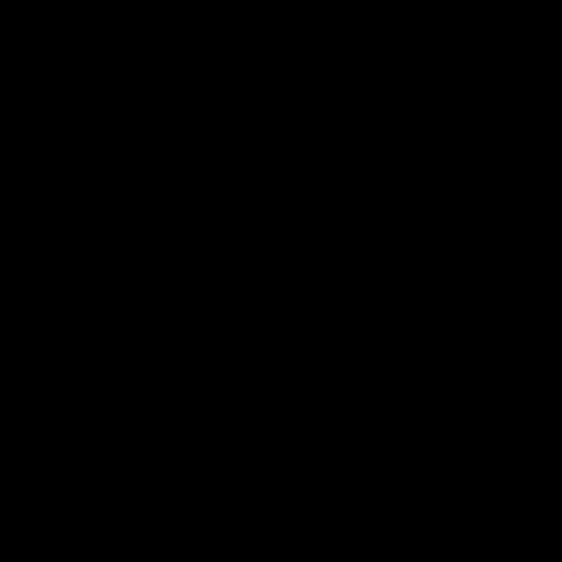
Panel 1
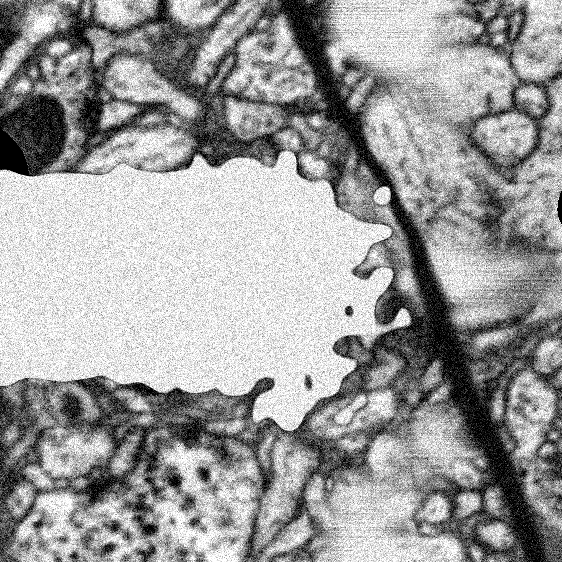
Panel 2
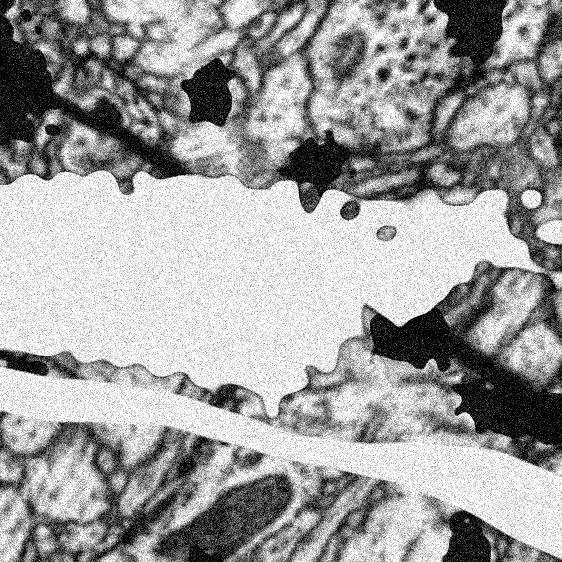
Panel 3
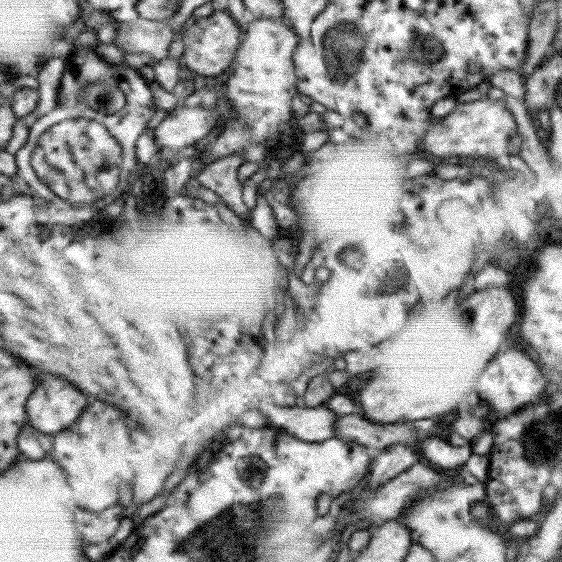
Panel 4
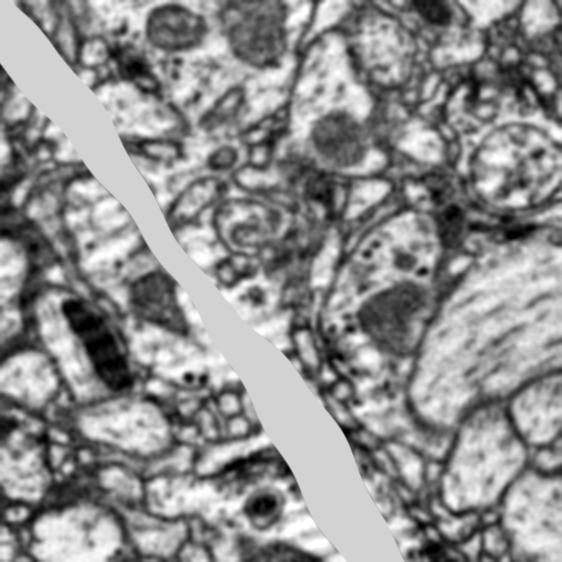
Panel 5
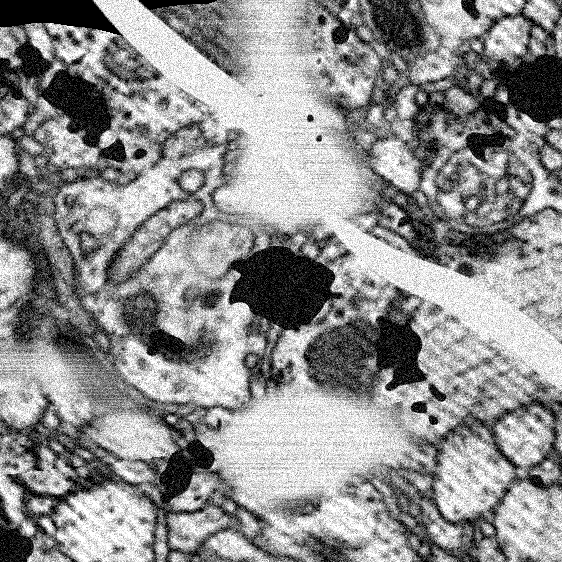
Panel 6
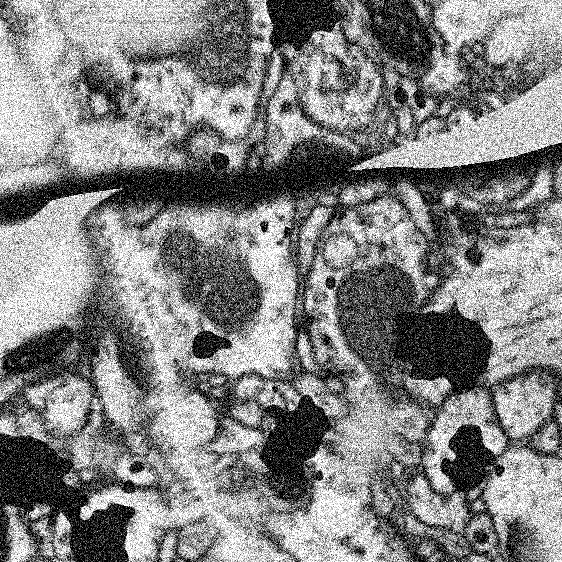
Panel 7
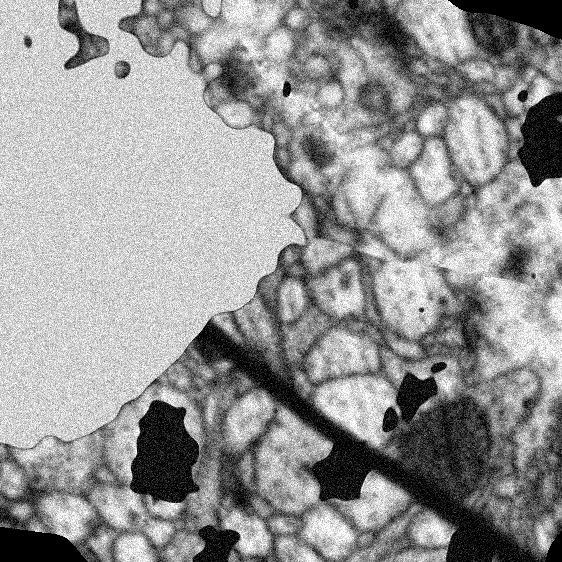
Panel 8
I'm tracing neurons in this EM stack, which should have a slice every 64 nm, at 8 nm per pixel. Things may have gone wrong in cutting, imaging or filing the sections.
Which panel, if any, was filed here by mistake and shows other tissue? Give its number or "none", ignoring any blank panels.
8

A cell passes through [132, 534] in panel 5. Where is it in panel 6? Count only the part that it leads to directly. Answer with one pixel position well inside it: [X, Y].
[186, 532]

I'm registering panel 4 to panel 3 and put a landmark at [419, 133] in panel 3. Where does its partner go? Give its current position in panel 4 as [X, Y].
[413, 131]

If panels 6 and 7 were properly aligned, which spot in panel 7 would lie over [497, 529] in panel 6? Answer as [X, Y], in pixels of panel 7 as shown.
[491, 504]

